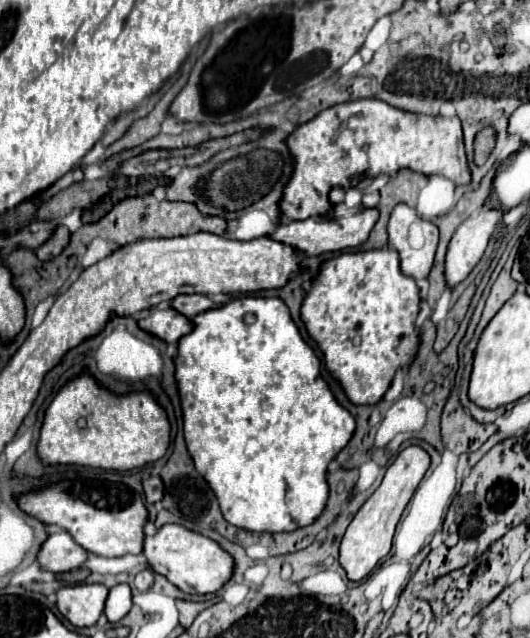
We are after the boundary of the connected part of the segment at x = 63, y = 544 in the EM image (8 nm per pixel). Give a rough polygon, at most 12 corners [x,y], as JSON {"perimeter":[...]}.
{"perimeter":[[65,529],[50,532],[36,563],[64,573],[86,561]]}

